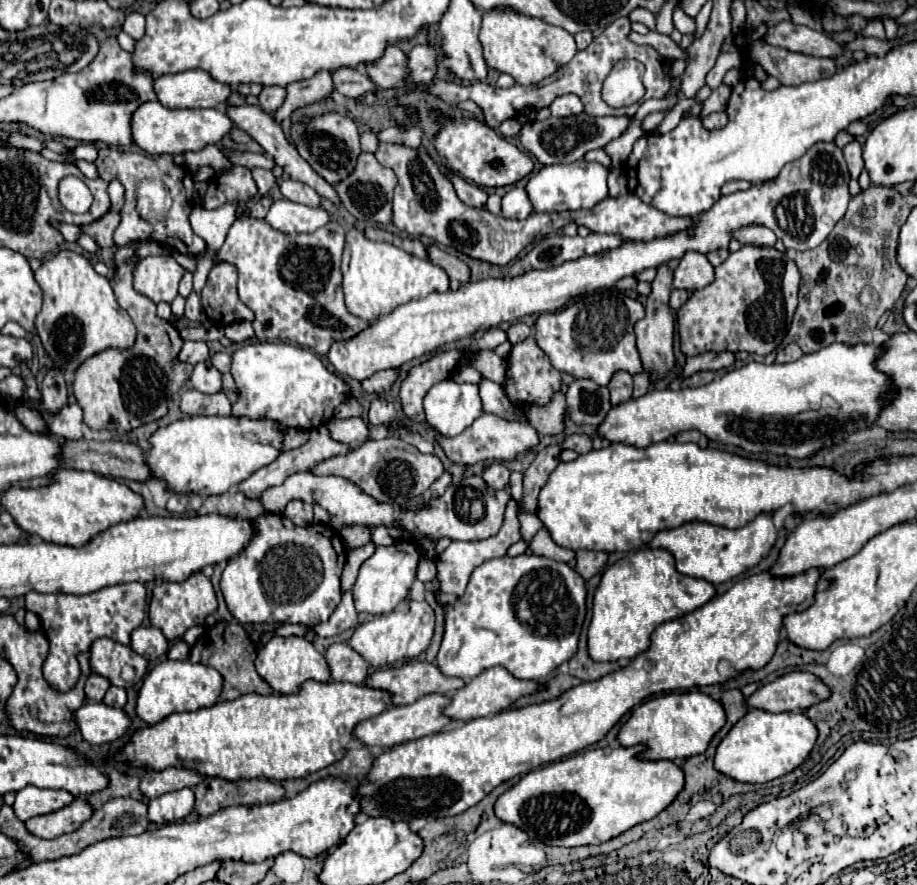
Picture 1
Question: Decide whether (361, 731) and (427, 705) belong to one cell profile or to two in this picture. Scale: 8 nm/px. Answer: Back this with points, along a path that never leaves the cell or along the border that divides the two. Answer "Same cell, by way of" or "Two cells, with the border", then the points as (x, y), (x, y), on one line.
Same cell, by way of (379, 728), (399, 712)

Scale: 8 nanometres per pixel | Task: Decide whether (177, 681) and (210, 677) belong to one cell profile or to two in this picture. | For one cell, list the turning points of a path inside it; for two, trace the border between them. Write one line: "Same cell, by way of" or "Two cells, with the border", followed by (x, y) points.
Same cell, by way of (187, 681)

